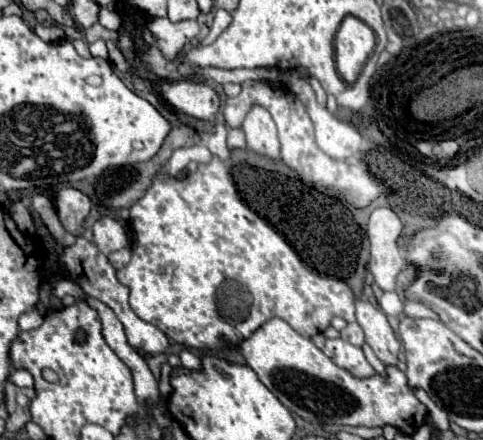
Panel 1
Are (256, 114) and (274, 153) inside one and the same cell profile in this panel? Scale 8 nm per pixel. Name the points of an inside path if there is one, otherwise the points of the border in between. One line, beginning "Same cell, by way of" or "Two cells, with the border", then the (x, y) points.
Same cell, by way of (260, 134), (271, 148)

